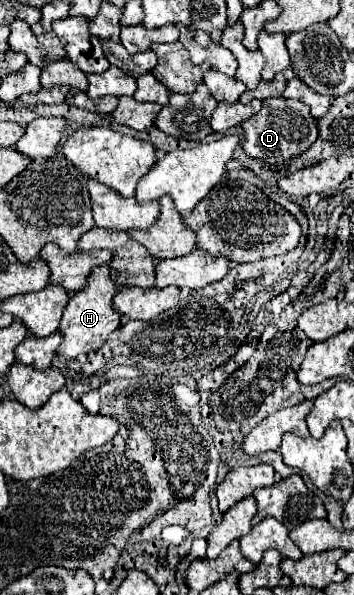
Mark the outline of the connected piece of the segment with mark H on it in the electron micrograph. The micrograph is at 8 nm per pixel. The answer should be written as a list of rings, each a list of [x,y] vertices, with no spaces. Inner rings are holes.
[[[96,266],[88,276],[86,286],[78,294],[74,294],[64,308],[64,316],[58,326],[58,330],[62,332],[62,344],[56,350],[56,354],[60,358],[74,360],[80,354],[98,350],[106,342],[108,334],[112,334],[120,326],[120,314],[116,310],[112,310],[114,292],[116,292],[116,286],[114,286],[114,282],[110,282],[108,266]]]

